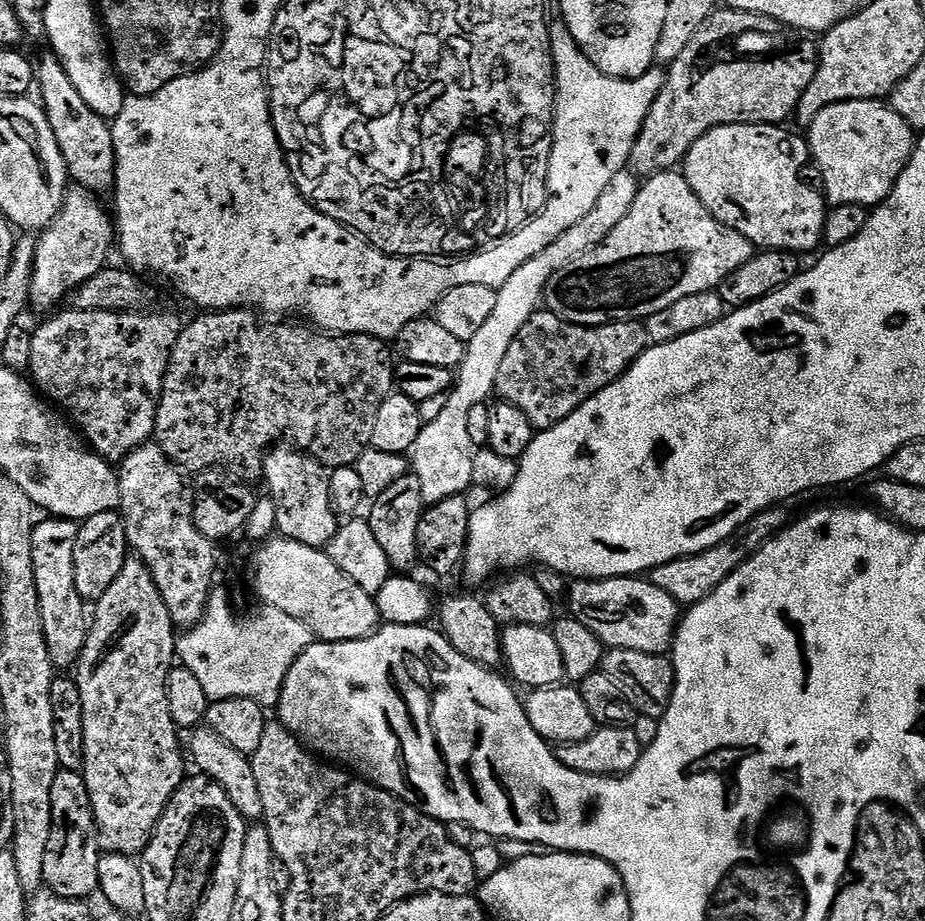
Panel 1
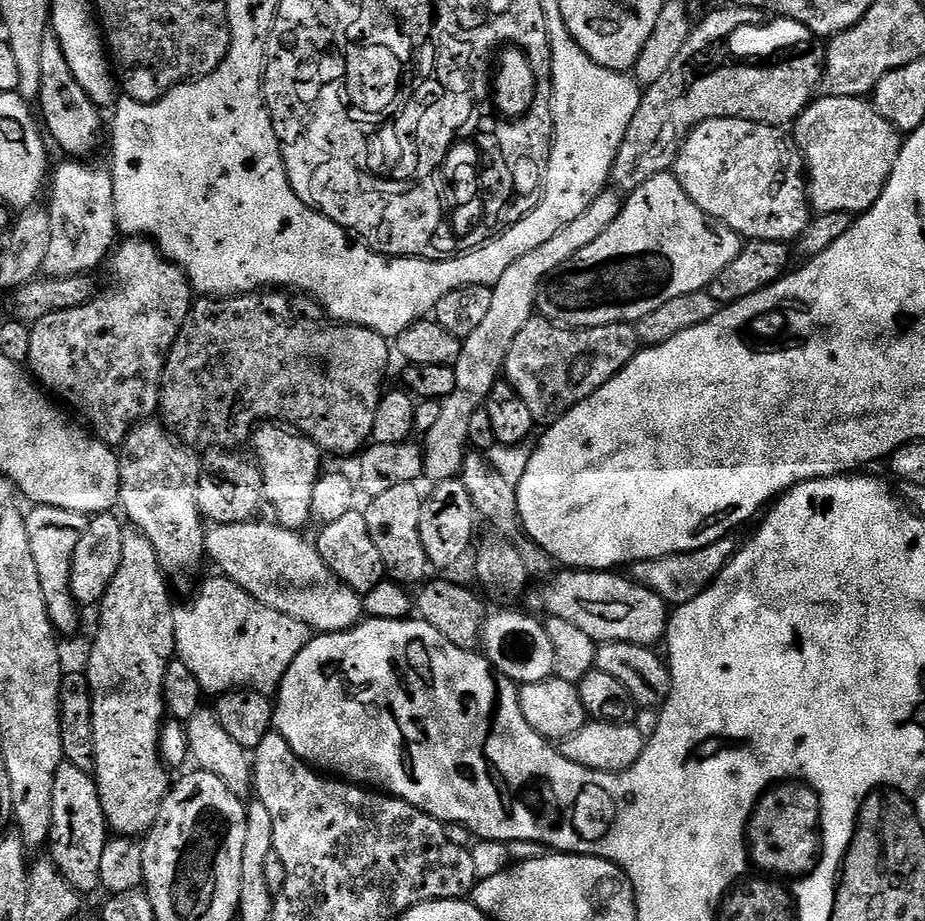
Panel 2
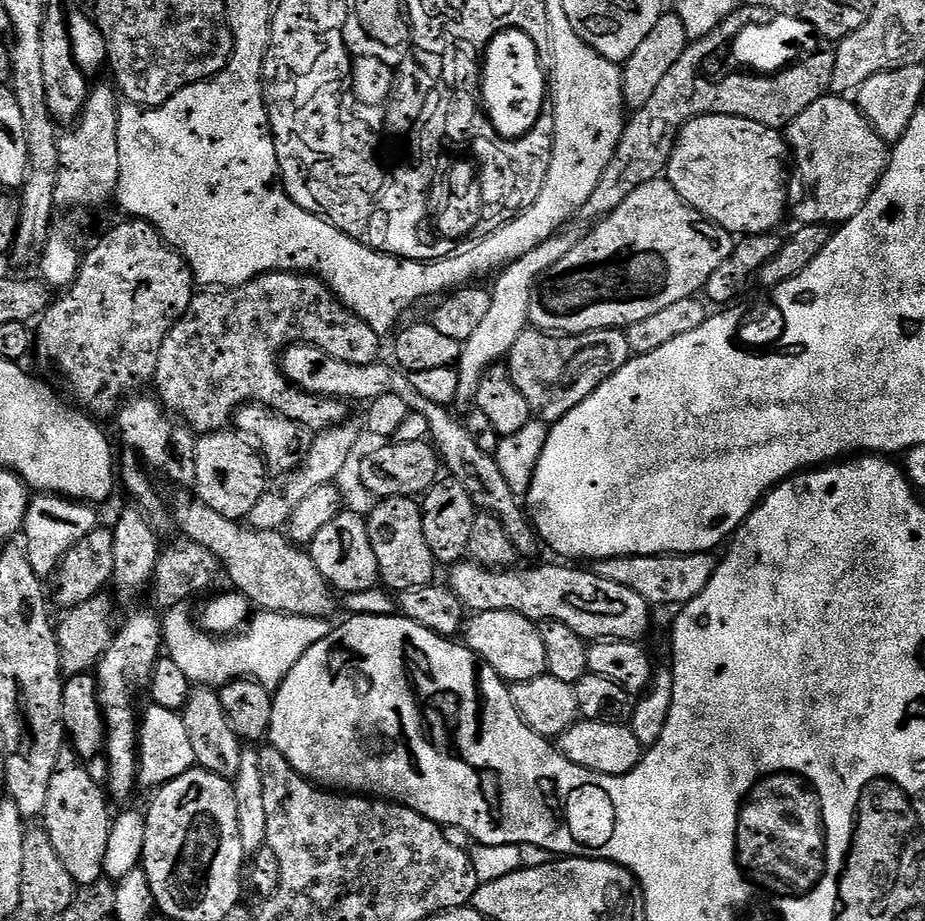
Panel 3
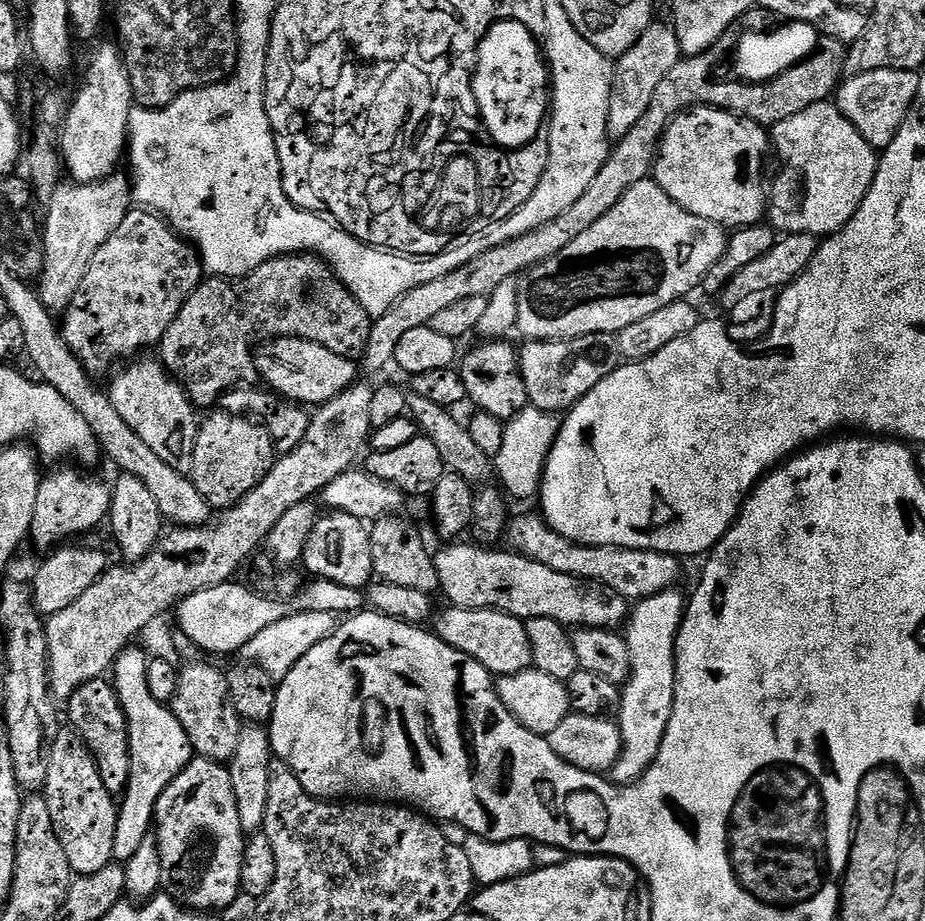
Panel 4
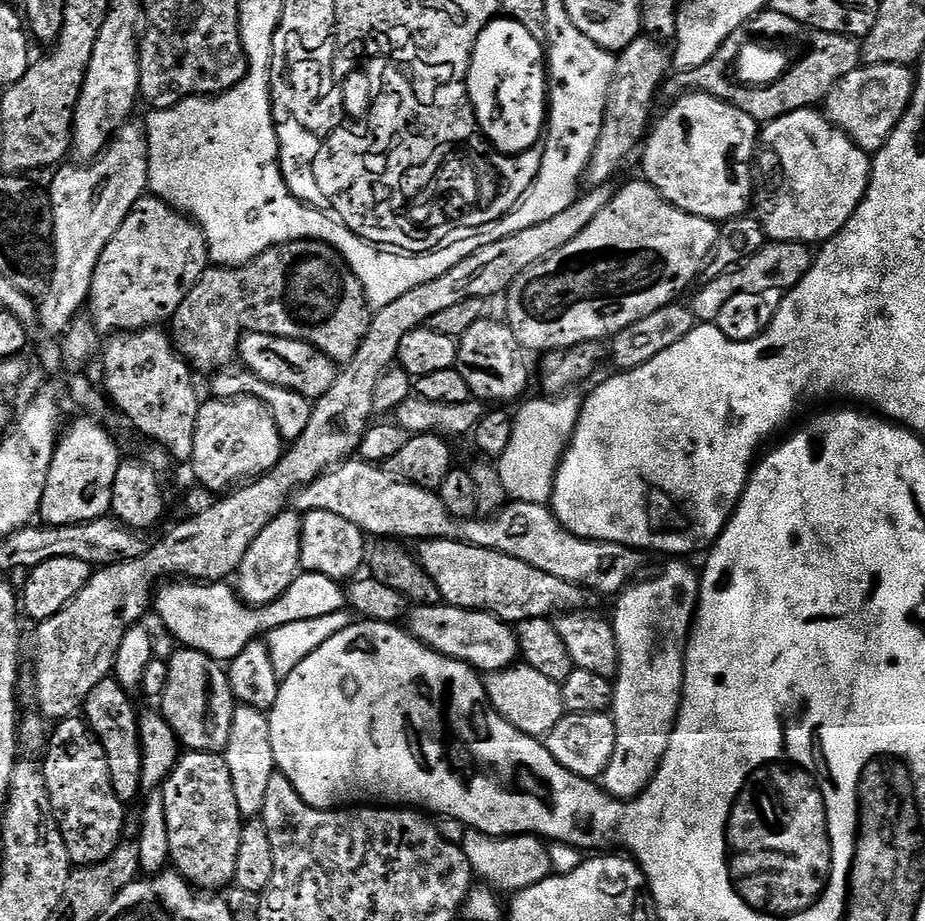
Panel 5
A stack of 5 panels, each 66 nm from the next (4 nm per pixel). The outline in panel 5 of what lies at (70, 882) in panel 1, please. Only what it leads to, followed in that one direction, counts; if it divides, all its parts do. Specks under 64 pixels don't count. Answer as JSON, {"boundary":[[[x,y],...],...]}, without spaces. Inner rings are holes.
{"boundary":[[[83,715],[68,716],[51,729],[43,749],[42,771],[50,802],[60,823],[62,838],[73,865],[97,864],[122,842],[124,832],[124,805],[114,794],[110,782],[110,766],[106,762],[106,750],[84,721]]]}

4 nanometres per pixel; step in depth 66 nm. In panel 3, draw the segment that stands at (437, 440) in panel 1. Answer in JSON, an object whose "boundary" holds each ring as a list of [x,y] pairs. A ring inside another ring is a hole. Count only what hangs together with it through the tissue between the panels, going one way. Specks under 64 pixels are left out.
{"boundary":[[[565,227],[546,242],[534,246],[534,250],[530,250],[530,254],[522,254],[522,258],[507,265],[497,275],[501,276],[497,278],[496,285],[491,285],[490,288],[492,293],[490,310],[485,315],[483,322],[478,325],[478,330],[474,330],[474,334],[470,334],[470,338],[463,341],[460,349],[460,363],[456,368],[458,374],[457,405],[471,405],[475,401],[478,394],[478,382],[482,382],[486,370],[503,361],[514,346],[514,342],[518,342],[518,338],[529,327],[530,298],[537,280],[547,268],[554,266],[554,262],[566,258],[566,254],[570,254],[570,250],[574,250],[574,246],[578,246],[582,232],[581,229],[572,227]]]}

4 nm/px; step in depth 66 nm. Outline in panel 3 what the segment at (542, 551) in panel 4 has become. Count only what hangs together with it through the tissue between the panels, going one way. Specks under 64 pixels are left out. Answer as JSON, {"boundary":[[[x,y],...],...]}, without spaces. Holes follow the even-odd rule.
{"boundary":[[[663,552],[657,556],[615,556],[597,560],[594,571],[618,586],[630,586],[634,594],[642,594],[649,606],[656,604],[689,604],[702,590],[706,582],[716,573],[717,557],[712,552]]]}

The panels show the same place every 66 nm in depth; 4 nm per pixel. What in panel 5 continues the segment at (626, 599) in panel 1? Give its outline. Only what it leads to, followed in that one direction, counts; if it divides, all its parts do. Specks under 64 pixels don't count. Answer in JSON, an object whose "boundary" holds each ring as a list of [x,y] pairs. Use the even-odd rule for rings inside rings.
{"boundary":[[[425,540],[419,545],[420,565],[434,578],[443,603],[475,612],[489,612],[513,626],[526,618],[552,618],[557,614],[584,610],[594,600],[587,588],[534,570],[530,562],[510,558],[494,550],[466,544],[462,540]]]}

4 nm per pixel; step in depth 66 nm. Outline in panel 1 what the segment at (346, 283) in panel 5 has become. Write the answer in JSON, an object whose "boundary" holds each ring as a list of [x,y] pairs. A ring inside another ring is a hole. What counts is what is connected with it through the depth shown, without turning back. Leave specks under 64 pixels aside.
{"boundary":[[[225,308],[223,310],[204,310],[192,321],[181,327],[174,342],[174,350],[168,359],[164,382],[160,385],[160,405],[156,411],[156,431],[154,443],[170,458],[173,464],[189,473],[205,470],[235,470],[245,477],[259,477],[264,470],[264,454],[269,448],[287,442],[307,456],[313,456],[325,469],[351,468],[356,459],[370,447],[374,434],[374,418],[378,418],[378,406],[394,391],[394,372],[384,365],[384,359],[390,356],[390,348],[385,341],[370,334],[357,332],[325,332],[308,322],[293,322],[288,318],[269,318],[254,308]]]}

